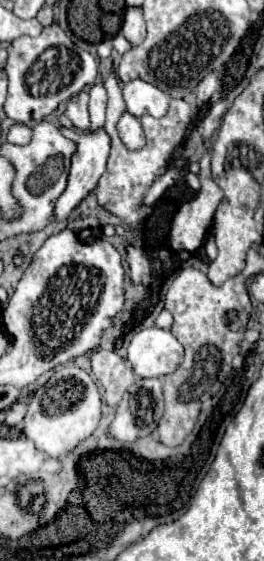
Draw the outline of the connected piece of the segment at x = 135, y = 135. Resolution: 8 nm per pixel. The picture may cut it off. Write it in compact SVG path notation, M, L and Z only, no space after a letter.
M128 112L122 114L122 118L116 124L116 130L118 130L120 140L124 142L124 146L128 150L140 150L144 146L144 142L146 142L140 120L132 118L132 114L128 114Z

